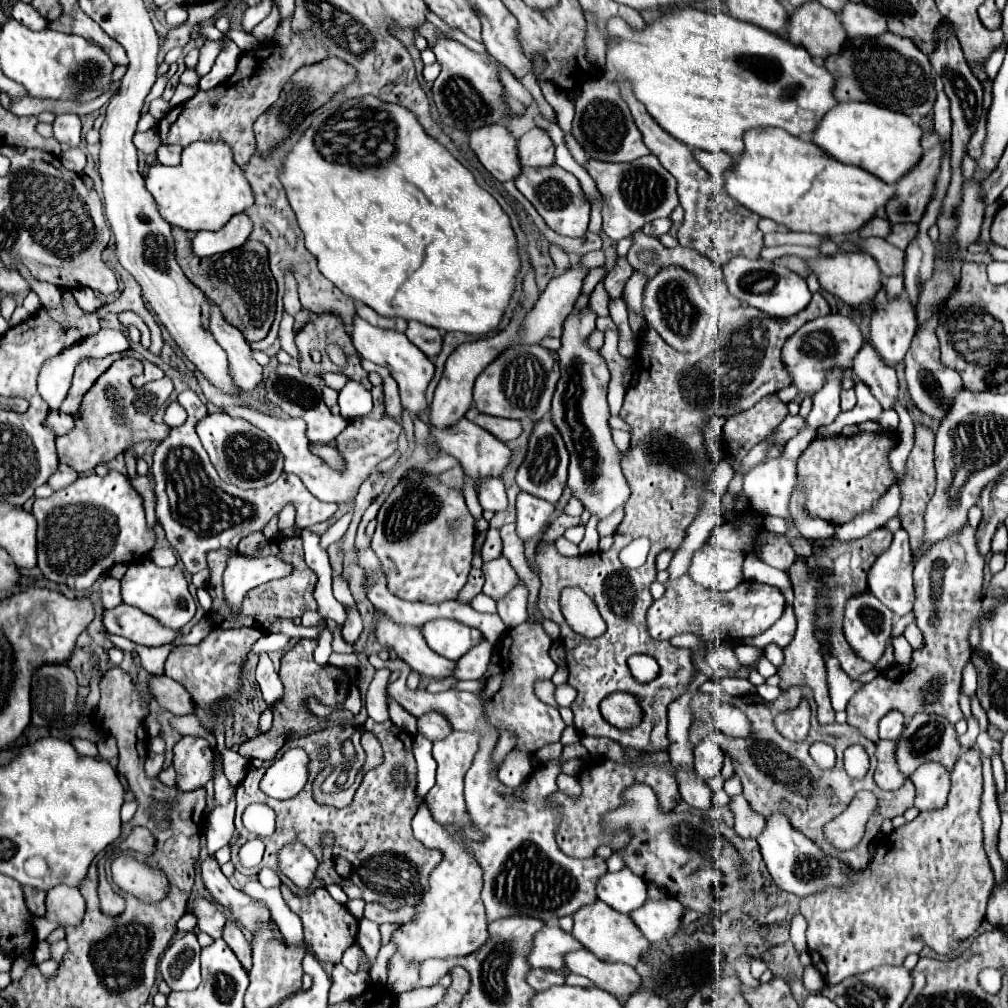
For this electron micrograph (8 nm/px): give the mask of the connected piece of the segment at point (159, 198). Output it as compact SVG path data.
M196 141L182 151L182 161L176 167L152 165L144 175L146 189L152 193L158 213L172 227L184 231L218 231L236 213L246 211L254 197L242 169L234 163L232 151L222 141Z

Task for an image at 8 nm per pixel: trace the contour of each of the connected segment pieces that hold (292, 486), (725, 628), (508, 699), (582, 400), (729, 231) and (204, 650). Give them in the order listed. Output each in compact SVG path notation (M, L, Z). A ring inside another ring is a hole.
M182 391L178 395L178 403L188 411L188 419L180 427L172 427L170 435L156 447L152 475L154 475L154 489L158 497L156 517L158 523L166 531L166 539L178 551L186 571L190 575L206 569L206 553L212 549L234 549L244 535L254 531L264 531L270 519L278 517L278 513L286 505L296 507L296 525L300 529L322 523L330 519L336 511L336 503L322 503L318 501L300 481L296 475L282 473L278 481L266 485L262 489L240 489L234 485L224 483L216 469L212 467L194 427L200 417L206 413L206 405L198 399L194 391Z
M688 575L668 581L666 593L662 599L654 601L648 609L646 629L652 639L670 639L678 633L694 633L706 639L742 639L764 633L768 627L780 619L784 607L784 595L780 589L758 583L742 581L736 589L728 593L716 593L712 589L700 589ZM722 601L730 601L730 607L724 607Z
M522 623L506 633L506 637L494 647L492 661L484 677L484 689L480 689L478 699L482 705L482 713L486 723L500 735L502 731L510 731L516 737L516 747L520 753L536 753L544 745L558 743L564 731L564 721L558 709L544 705L534 695L534 683L550 679L556 673L556 663L550 659L552 639L544 631L542 623Z
M578 311L578 315L568 317L564 323L562 347L558 349L562 377L558 381L550 413L570 451L568 487L572 489L572 495L590 511L590 515L602 521L616 509L626 507L630 499L630 487L620 467L620 451L614 445L608 427L610 407L606 401L606 387L610 381L610 371L600 351L588 347L586 343L590 333L596 329L594 321L596 313Z
M628 89L622 91L624 101L628 103L634 123L640 129L646 147L650 149L650 153L654 153L658 157L658 161L662 163L662 167L674 175L674 179L678 181L678 197L680 197L680 205L686 211L684 223L678 229L678 241L682 247L690 247L700 251L702 255L710 257L716 265L724 265L724 261L730 261L736 255L744 255L748 259L758 259L758 251L762 249L762 231L756 227L758 223L758 215L748 211L746 207L742 207L738 201L732 201L732 197L728 197L724 193L724 185L722 179L712 179L702 167L700 163L694 159L692 149L680 141L676 141L674 137L666 135L656 121L652 121L652 117L648 117L644 105L640 105L632 93L628 93Z
M216 627L202 643L198 645L178 645L168 661L166 673L170 679L178 681L190 695L192 701L210 707L220 697L230 697L240 689L240 671L246 661L250 647L262 637L264 633L254 627L240 627L240 629L220 629Z

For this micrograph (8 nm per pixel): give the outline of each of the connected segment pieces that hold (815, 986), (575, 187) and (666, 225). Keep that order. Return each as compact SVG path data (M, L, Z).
M808 965L806 969L804 969L804 987L808 989L808 991L820 991L822 987L824 987L824 979L822 979L822 975L812 967L812 965Z
M552 165L546 169L524 169L516 177L516 187L536 207L536 211L542 215L546 225L556 233L566 237L582 237L588 231L590 203L584 191L580 189L578 179L568 171L560 169L558 165Z
M660 219L660 221L652 221L652 223L644 225L644 227L642 227L642 233L646 233L646 235L658 239L660 235L668 233L670 227L672 227L672 221L670 221L670 219Z

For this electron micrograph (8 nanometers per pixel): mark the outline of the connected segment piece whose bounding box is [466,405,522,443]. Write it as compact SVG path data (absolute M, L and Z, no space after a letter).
M474 405L468 409L466 413L466 419L470 419L472 423L480 425L482 429L490 431L494 437L498 437L500 441L510 441L510 439L516 439L520 433L522 433L522 427L520 427L520 421L514 421L514 419L500 419L500 417L492 417L492 415L484 415L480 413Z

